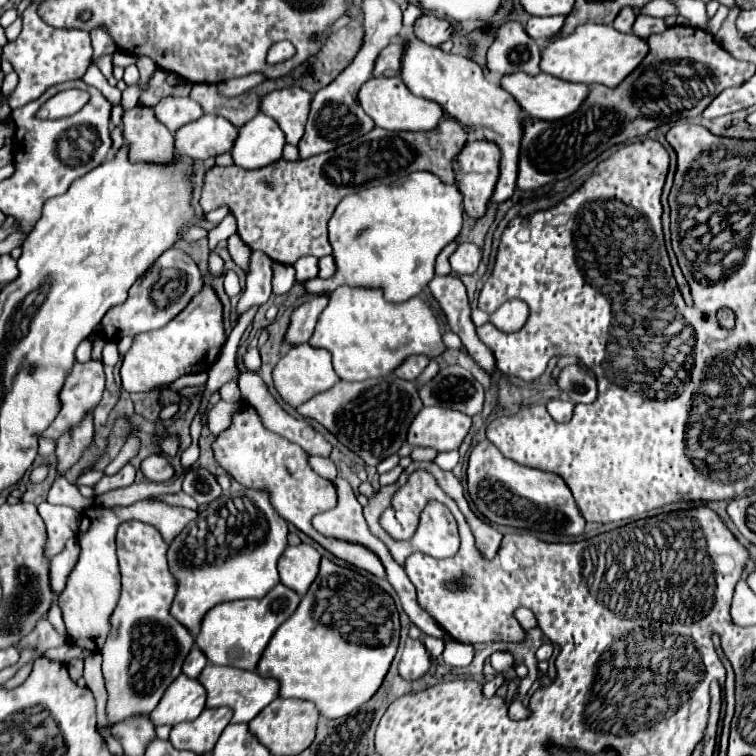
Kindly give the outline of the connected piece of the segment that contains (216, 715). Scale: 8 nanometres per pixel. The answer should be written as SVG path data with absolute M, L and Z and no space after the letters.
M204 709L194 721L174 725L170 731L170 743L176 749L186 749L196 755L206 755L214 749L224 727L232 719L232 709Z

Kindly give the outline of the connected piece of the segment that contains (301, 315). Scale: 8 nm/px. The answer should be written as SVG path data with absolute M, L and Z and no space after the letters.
M314 297L310 301L306 301L304 305L296 307L292 313L292 321L286 333L286 339L290 343L306 343L316 327L316 321L320 317L320 313L324 311L324 307L328 305L328 297Z

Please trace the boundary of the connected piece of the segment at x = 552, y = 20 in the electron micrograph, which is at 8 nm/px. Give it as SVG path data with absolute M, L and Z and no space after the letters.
M530 17L530 21L526 23L526 33L532 39L540 39L540 37L552 37L560 31L560 27L564 25L564 17Z

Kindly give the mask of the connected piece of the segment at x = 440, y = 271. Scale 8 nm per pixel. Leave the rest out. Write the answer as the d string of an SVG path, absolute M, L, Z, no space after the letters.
M452 241L452 243L448 243L448 245L440 251L440 255L436 258L436 275L445 276L452 273L450 263L448 263L448 257L454 253L454 249L456 249L456 243Z

